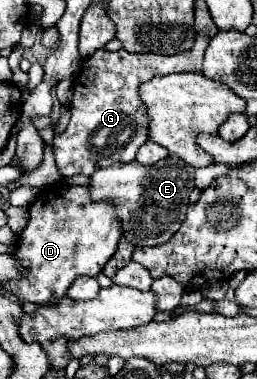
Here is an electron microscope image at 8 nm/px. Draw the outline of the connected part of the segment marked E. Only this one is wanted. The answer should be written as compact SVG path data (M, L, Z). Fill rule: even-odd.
M166 157L150 167L138 161L116 163L92 173L88 189L94 201L108 201L116 207L124 239L136 247L156 247L164 245L184 223L188 197L194 189L194 167L178 157Z

